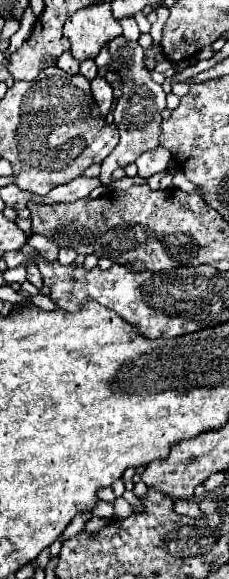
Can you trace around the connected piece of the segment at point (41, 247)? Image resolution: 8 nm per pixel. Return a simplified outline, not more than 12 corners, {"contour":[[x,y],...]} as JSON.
{"contour":[[32,235],[32,245],[42,257],[54,261],[58,257],[58,245],[50,243],[42,235]]}

